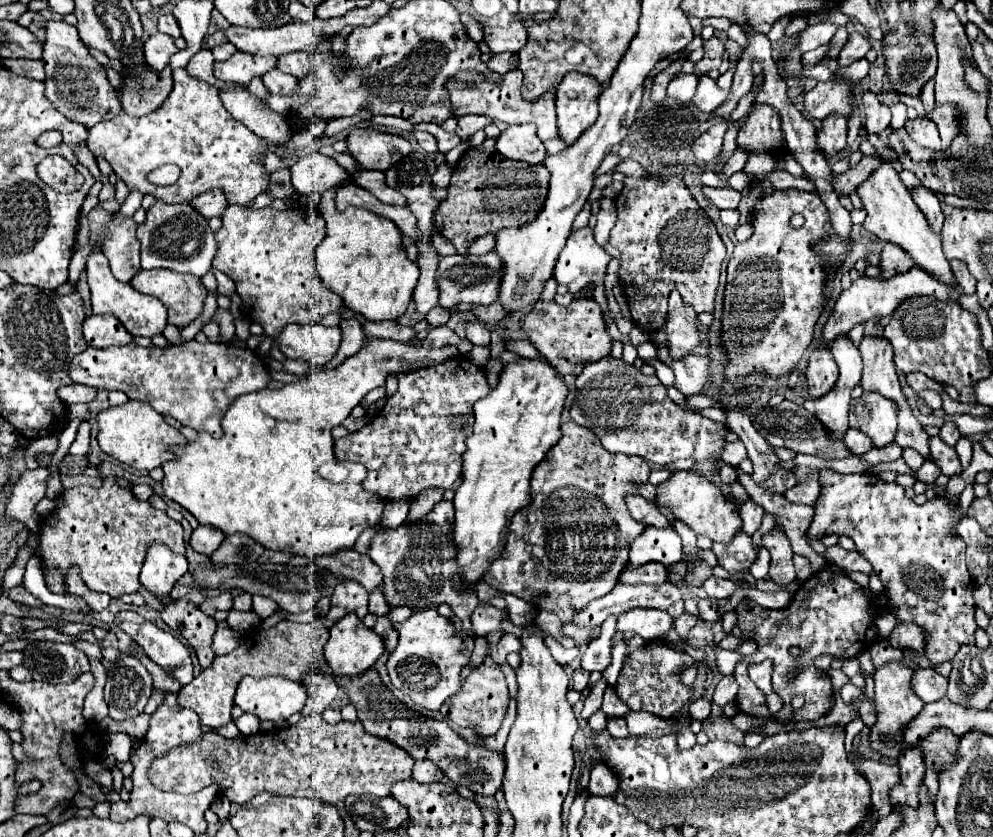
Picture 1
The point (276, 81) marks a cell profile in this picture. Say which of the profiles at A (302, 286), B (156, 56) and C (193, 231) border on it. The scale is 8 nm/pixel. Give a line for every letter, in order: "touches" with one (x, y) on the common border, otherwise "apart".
A: apart
B: apart
C: apart

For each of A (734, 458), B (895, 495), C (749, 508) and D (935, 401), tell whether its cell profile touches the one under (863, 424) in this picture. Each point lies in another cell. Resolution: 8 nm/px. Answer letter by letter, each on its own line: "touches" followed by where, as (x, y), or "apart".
A: apart
B: apart
C: apart
D: apart

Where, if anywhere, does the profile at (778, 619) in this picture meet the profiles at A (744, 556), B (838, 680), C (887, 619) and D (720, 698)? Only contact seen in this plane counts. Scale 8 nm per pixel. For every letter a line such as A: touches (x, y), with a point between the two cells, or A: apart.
A: apart
B: touches (831, 682)
C: touches (875, 625)
D: touches (737, 684)

